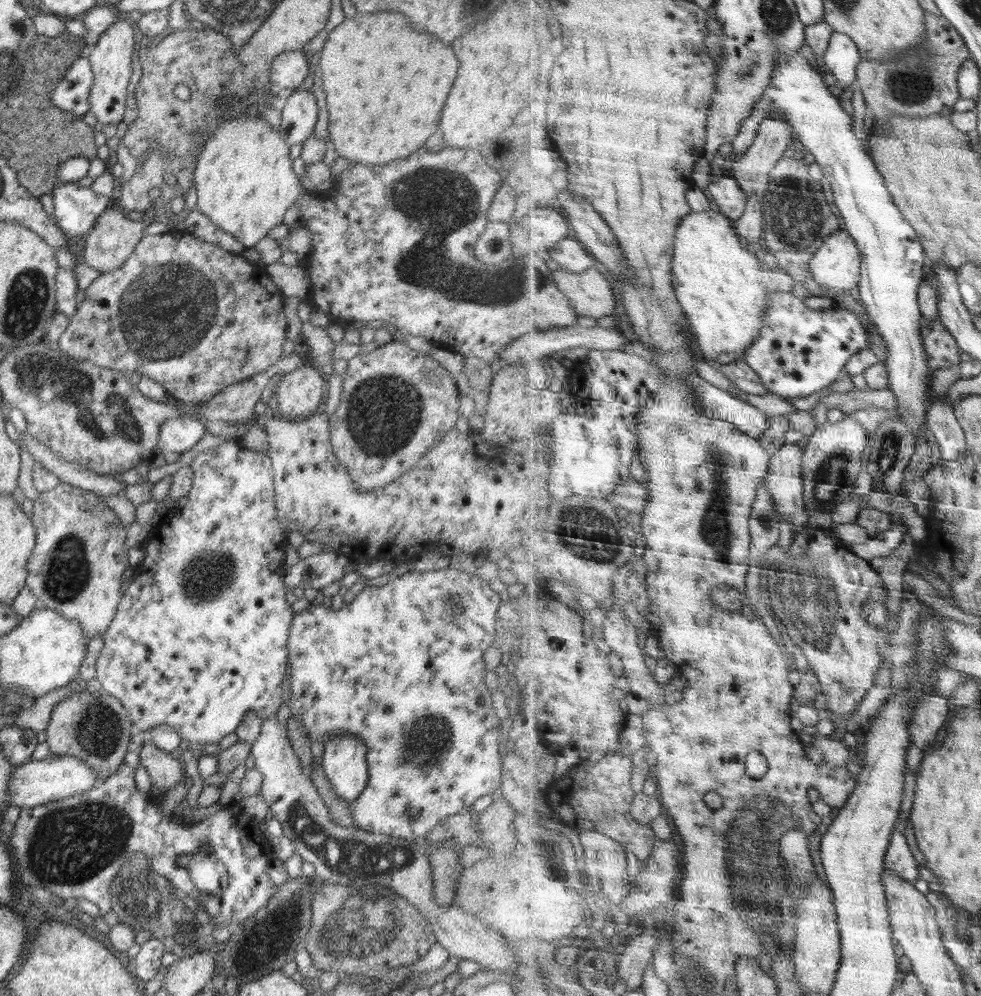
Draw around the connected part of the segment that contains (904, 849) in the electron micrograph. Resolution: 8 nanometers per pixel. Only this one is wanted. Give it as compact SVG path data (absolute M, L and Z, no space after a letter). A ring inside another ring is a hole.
M898 828L891 840L886 865L888 869L893 870L898 876L909 880L912 884L915 884L920 878L920 864L910 848L908 838Z

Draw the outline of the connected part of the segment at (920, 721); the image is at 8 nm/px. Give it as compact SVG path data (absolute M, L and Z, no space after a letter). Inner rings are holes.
M934 693L924 697L918 704L911 721L911 735L918 748L928 752L936 748L936 736L945 728L950 715L952 701L945 696Z

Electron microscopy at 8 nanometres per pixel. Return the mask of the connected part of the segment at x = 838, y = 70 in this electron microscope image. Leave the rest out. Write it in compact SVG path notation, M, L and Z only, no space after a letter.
M836 31L824 58L823 67L836 78L838 86L850 95L852 84L858 81L858 65L864 58L858 43L850 36Z

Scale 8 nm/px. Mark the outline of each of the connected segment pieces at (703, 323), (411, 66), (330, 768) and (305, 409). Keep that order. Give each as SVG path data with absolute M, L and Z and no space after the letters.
M719 210L692 211L687 217L680 224L679 237L675 244L674 279L680 304L683 305L696 332L698 347L704 358L720 362L722 365L743 360L747 348L754 345L756 339L763 334L763 324L770 315L771 294L792 293L797 280L787 270L770 268L768 264L760 265L758 256L742 246L736 222Z
M378 12L378 14L356 14L354 18L344 20L342 24L338 24L332 32L329 32L328 38L321 50L320 62L316 65L322 68L322 88L326 92L326 104L328 104L328 112L330 112L330 122L328 122L329 140L334 145L336 153L353 163L365 165L386 164L390 160L396 158L406 158L408 154L416 152L418 148L424 146L424 142L438 132L438 124L440 124L440 112L444 106L444 100L454 84L456 78L456 70L458 70L458 60L452 52L450 46L446 46L442 40L436 40L436 36L428 36L418 32L416 28L412 28L410 20L406 16L402 16L400 12Z
M332 735L323 745L324 774L334 792L350 804L368 782L367 748L356 735Z
M306 362L303 367L285 373L276 388L277 412L287 419L296 414L310 416L321 411L320 400L328 387L324 375Z

